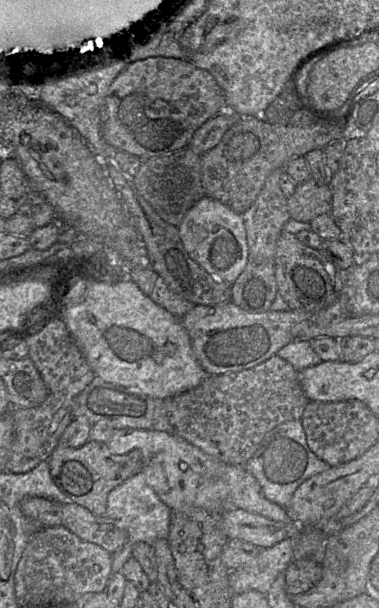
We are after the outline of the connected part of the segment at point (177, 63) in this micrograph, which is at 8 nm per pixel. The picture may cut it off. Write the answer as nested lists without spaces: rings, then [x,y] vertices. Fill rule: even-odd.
[[[150,57],[129,64],[109,86],[103,101],[103,137],[109,145],[141,160],[159,157],[186,148],[199,127],[226,110],[223,90],[209,72],[190,61]]]

